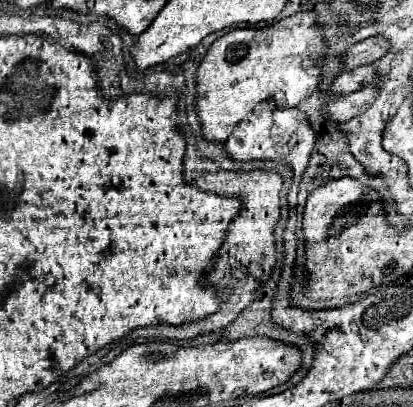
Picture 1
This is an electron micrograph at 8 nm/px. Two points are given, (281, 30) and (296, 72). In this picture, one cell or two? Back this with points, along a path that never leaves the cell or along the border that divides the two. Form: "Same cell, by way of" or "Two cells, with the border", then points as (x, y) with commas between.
Same cell, by way of (281, 69)

